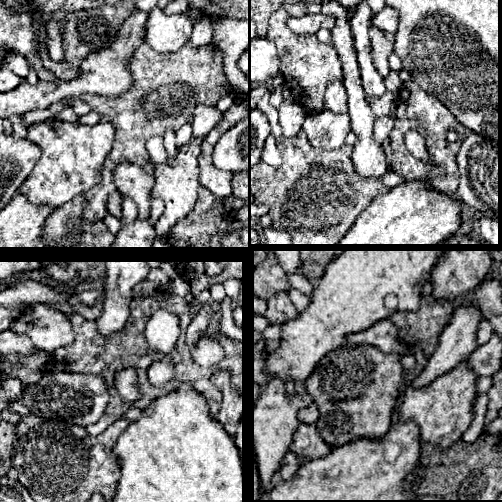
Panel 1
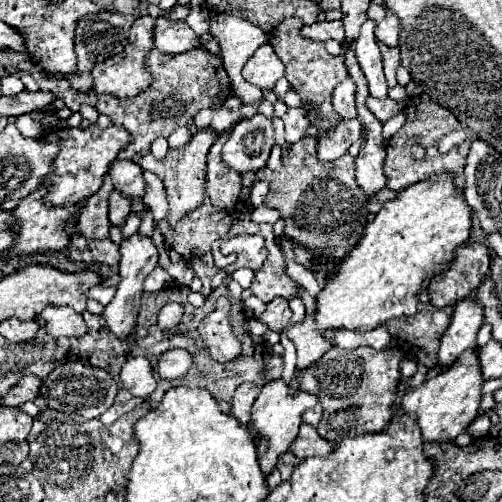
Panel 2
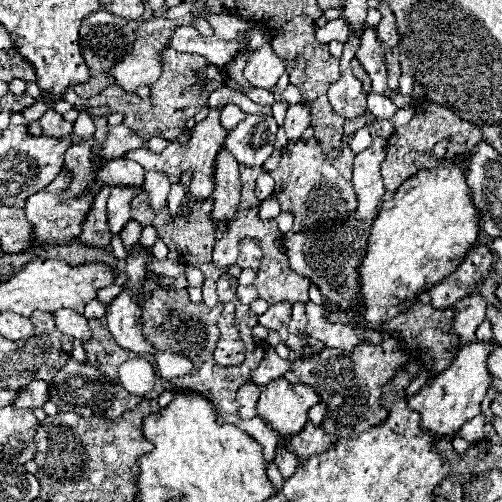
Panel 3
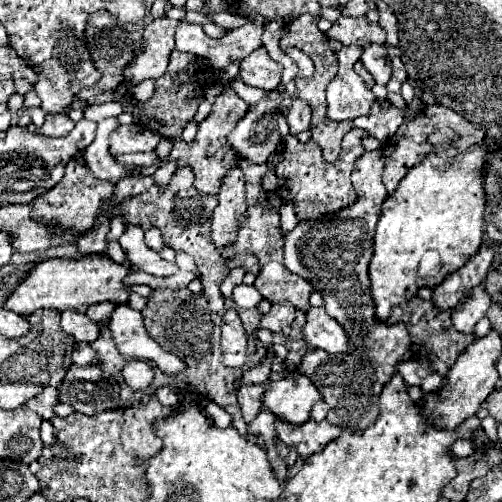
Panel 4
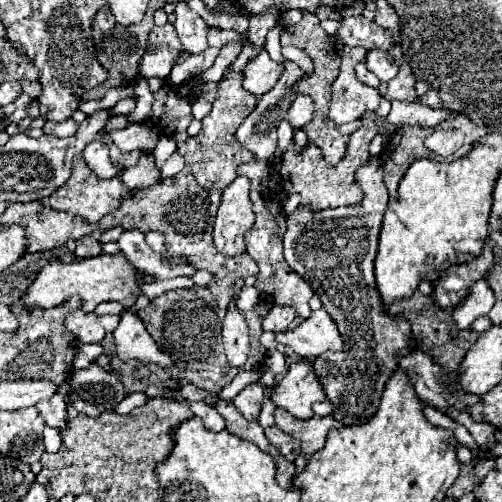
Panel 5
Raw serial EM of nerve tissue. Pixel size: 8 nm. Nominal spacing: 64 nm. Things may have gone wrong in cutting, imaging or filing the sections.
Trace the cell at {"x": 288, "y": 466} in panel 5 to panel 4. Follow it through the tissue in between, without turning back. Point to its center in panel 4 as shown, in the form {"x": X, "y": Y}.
{"x": 264, "y": 426}

